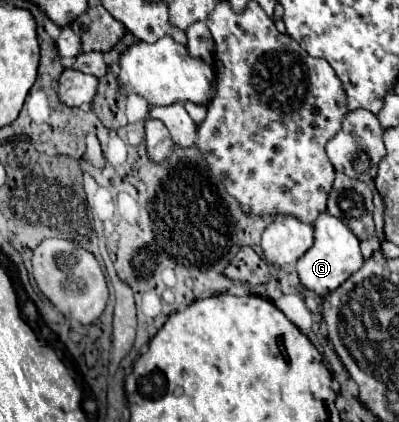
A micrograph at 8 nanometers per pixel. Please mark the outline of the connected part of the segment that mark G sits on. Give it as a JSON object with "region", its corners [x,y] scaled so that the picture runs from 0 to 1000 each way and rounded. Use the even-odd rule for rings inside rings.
{"region":[[[802,505],[797,519],[787,524],[787,581],[747,614],[742,642],[767,685],[782,685],[797,699],[822,699],[847,675],[857,675],[887,642],[897,642],[907,623],[912,614],[902,600],[902,571],[877,547],[877,538],[847,514]]]}

